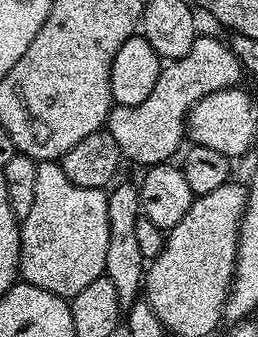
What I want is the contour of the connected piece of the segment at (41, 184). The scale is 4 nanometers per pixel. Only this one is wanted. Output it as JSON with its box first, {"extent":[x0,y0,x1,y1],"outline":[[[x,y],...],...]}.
{"extent":[19,161,110,300],"outline":[[[59,161],[37,162],[34,205],[20,222],[19,277],[31,286],[71,300],[90,283],[105,277],[106,248],[110,244],[108,194],[70,184]]]}

